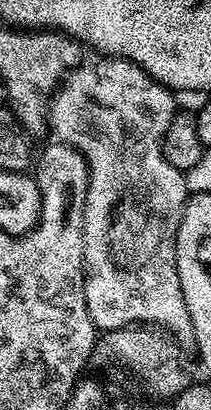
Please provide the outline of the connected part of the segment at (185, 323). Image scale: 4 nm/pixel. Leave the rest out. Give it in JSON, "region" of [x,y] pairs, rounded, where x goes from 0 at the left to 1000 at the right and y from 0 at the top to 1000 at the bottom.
{"region":[[[479,141],[464,156],[403,156],[351,163],[313,183],[294,207],[251,229],[232,249],[227,320],[256,322],[265,339],[299,351],[332,351],[341,361],[384,373],[398,398],[422,405],[422,461],[403,485],[403,724],[412,756],[441,778],[441,793],[479,810],[540,810],[555,800],[607,800],[621,790],[682,790],[739,795],[749,802],[806,812],[825,829],[863,844],[919,837],[905,766],[886,766],[886,737],[867,737],[867,707],[839,666],[839,563],[848,541],[867,532],[877,490],[905,471],[877,451],[877,420],[834,417],[782,390],[777,337],[810,307],[825,283],[848,271],[825,227],[777,215],[749,195],[697,183],[640,151],[569,141]]]}

